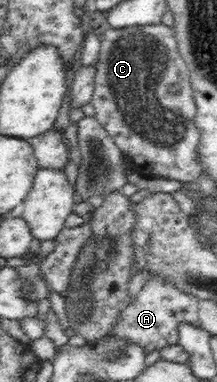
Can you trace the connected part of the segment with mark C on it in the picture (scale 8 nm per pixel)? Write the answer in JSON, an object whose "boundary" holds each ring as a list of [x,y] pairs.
{"boundary":[[[162,23],[134,26],[131,28],[109,28],[100,37],[99,60],[94,75],[95,85],[91,104],[95,108],[94,117],[107,129],[118,147],[129,159],[137,159],[135,170],[142,175],[155,173],[155,178],[189,182],[198,180],[200,168],[196,161],[196,145],[200,133],[195,125],[197,112],[188,67],[177,49],[178,41],[174,30]]]}

